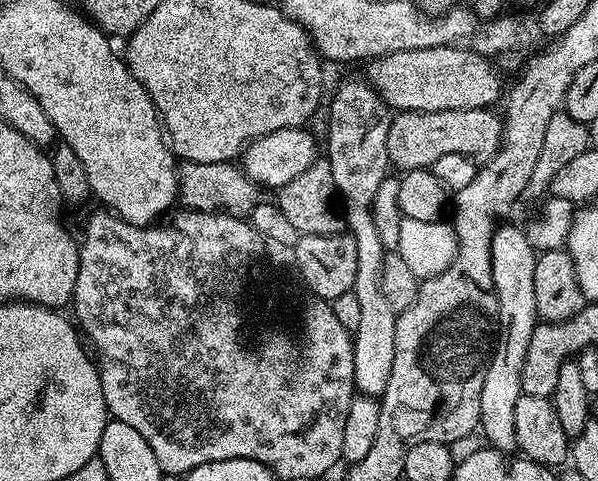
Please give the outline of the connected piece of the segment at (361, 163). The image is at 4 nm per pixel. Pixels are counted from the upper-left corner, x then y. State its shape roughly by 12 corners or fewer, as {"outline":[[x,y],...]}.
{"outline":[[350,77],[324,153],[356,243],[354,388],[381,398],[396,359],[388,250],[372,199],[391,168],[392,110]]}

